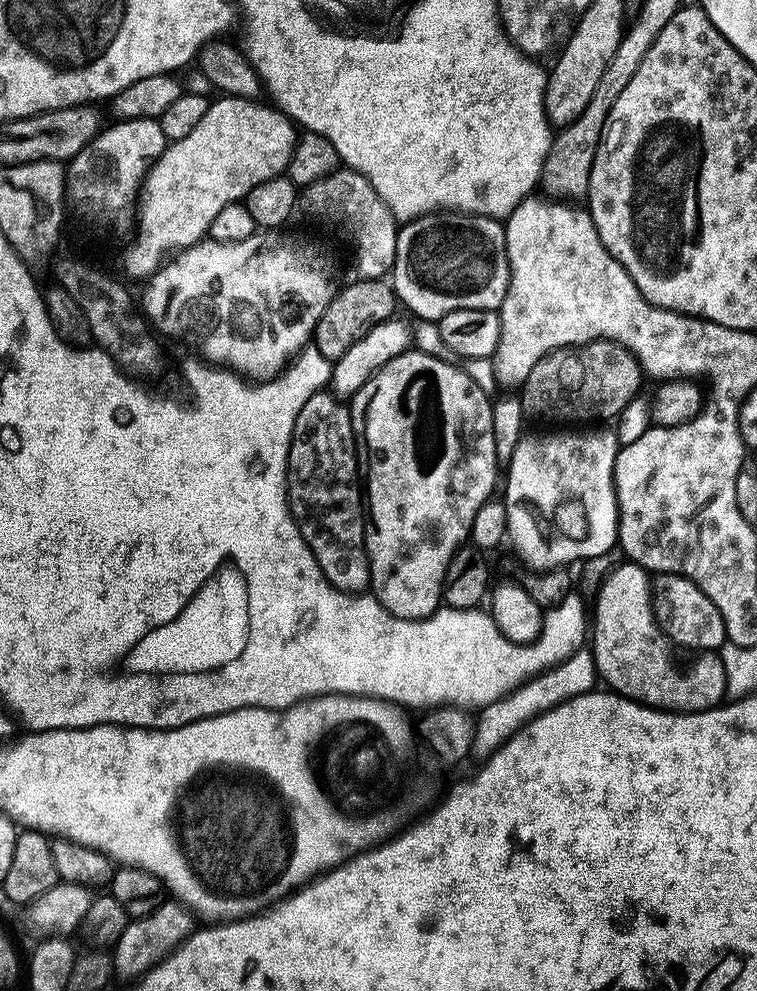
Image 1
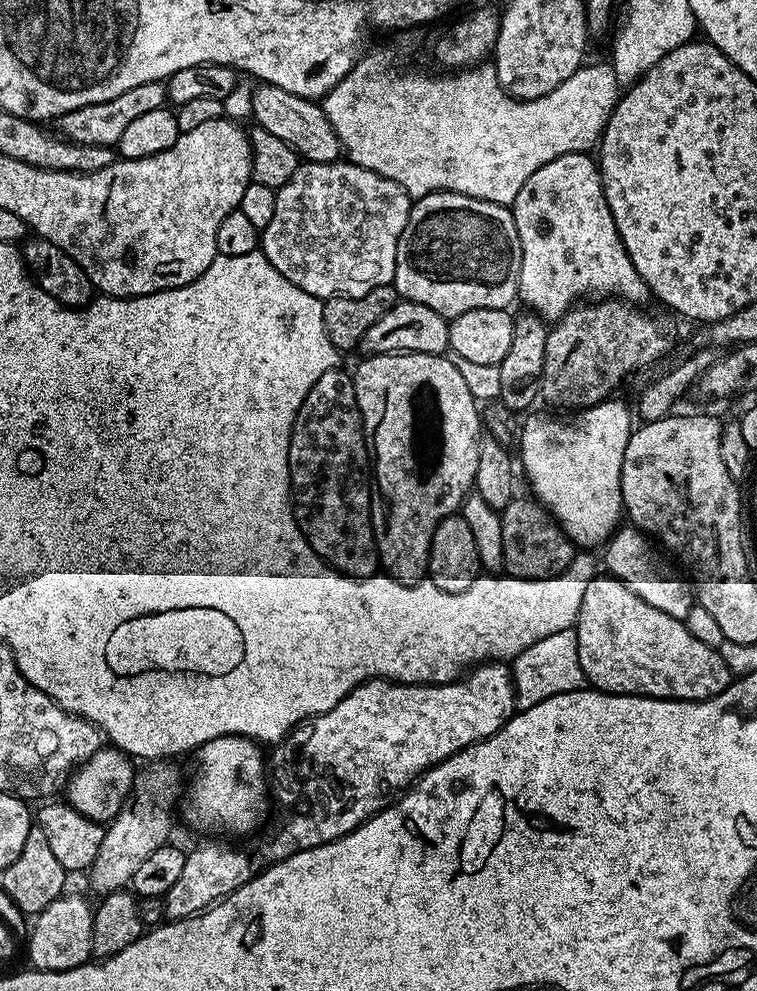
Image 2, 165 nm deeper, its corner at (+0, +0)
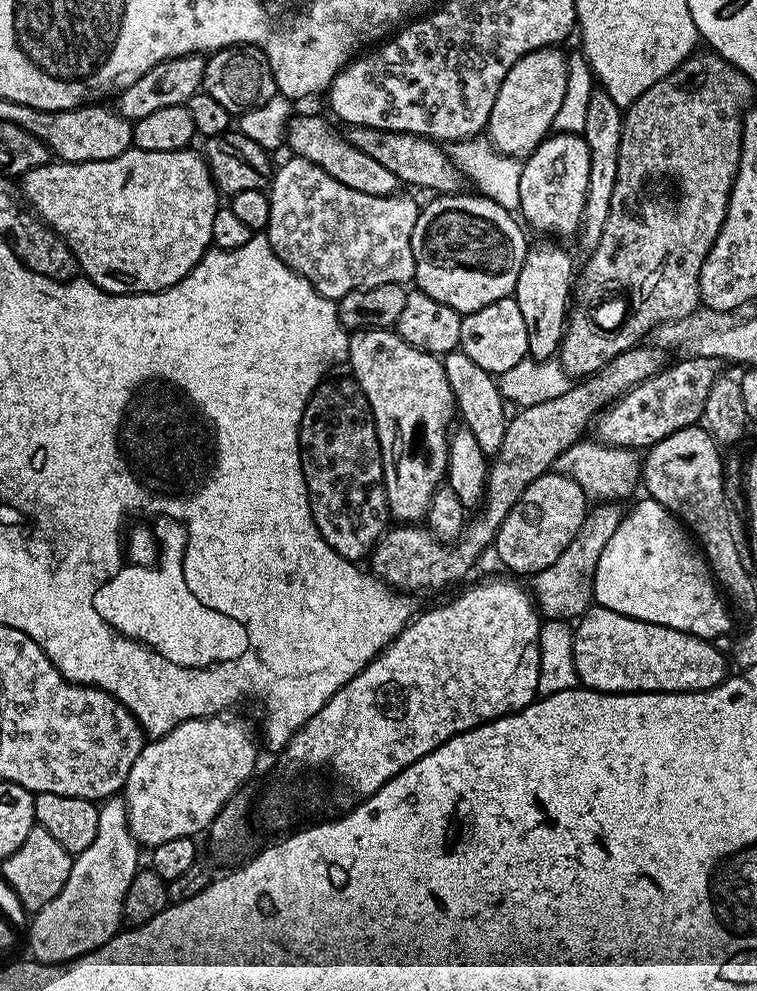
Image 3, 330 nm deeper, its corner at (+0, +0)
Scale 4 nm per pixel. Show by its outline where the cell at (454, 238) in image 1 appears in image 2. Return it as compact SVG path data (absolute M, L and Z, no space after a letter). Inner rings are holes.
M431 192L413 203L406 230L398 238L396 255L396 279L394 287L397 297L410 304L430 306L446 318L466 314L466 310L483 308L511 309L520 287L520 239L514 226L511 207L478 198L470 198L457 192Z

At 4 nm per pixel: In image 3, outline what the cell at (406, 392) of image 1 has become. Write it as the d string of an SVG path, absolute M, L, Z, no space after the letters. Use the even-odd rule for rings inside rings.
M361 328L353 331L348 337L347 363L349 365L352 364L353 373L351 372L351 375L366 394L366 398L370 402L370 410L374 414L376 437L380 443L380 457L382 458L382 470L384 471L384 493L386 494L386 502L388 503L389 517L396 522L423 521L428 513L431 496L435 494L437 487L445 483L445 472L448 466L448 438L450 433L450 425L448 426L448 423L451 422L452 416L454 420L454 401L452 399L452 391L450 390L450 382L446 382L444 365L431 352L423 352L414 346L410 346L395 330L389 330L387 328Z

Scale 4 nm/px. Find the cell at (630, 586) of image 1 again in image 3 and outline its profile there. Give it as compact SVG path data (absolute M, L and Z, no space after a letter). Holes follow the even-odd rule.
M599 606L589 607L588 611L579 617L578 623L574 628L574 633L573 654L576 673L580 679L580 684L585 688L592 689L593 692L614 692L617 694L623 694L625 692L705 692L706 690L717 688L718 685L723 684L730 672L730 664L726 659L725 653L719 652L713 641L703 640L697 636L691 636L688 632L679 632L666 626L658 626L650 622L635 620L629 616L618 614L614 610L606 610Z

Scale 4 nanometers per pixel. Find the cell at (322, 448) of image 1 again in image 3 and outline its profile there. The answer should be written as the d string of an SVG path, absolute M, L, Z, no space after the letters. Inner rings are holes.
M325 379L312 392L300 423L300 469L306 482L308 501L314 522L326 542L342 558L353 562L371 557L372 547L380 541L390 524L384 493L384 471L380 443L376 437L374 414L370 402L355 379Z

